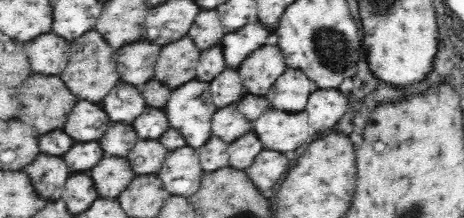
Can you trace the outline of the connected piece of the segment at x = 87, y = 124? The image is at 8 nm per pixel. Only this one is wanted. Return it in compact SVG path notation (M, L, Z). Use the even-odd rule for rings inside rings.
M78 101L68 115L66 133L76 141L96 141L104 137L108 125L110 119L102 107L88 101Z

